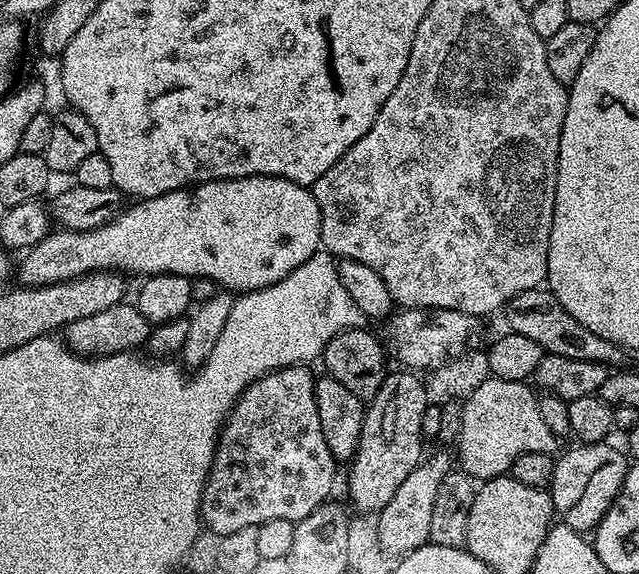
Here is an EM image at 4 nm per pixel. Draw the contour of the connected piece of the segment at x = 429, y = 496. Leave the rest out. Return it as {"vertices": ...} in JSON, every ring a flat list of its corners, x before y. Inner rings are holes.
{"vertices":[[435,452,419,461,418,466,401,482,397,494,389,498,389,502,379,513,377,523,379,532,379,546,384,553,402,558,407,553,417,550,423,544,430,541,429,525,433,514,433,502,437,498,437,490,441,482,453,471,453,456,447,452]]}

